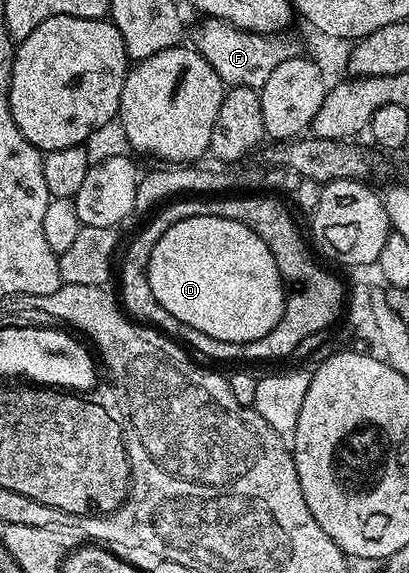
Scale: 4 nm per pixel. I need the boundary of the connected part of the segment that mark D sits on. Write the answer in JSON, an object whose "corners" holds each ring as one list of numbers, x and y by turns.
{"corners":[[198,214,195,216,182,216,174,219,170,227,164,229,163,238,155,243,155,248,151,251,149,258,149,278,151,291,155,294,156,301,159,306,163,306,167,310,167,314,173,314,177,321,183,322,187,326,195,326,195,330,203,330,203,334,207,334,211,338,215,338,219,342,251,342,258,340,272,330,279,322,279,318,285,309,285,286,281,282,279,267,272,257,272,252,267,248,264,237,259,237,254,230,243,226,242,223,234,220,232,215,228,216,204,216]]}

